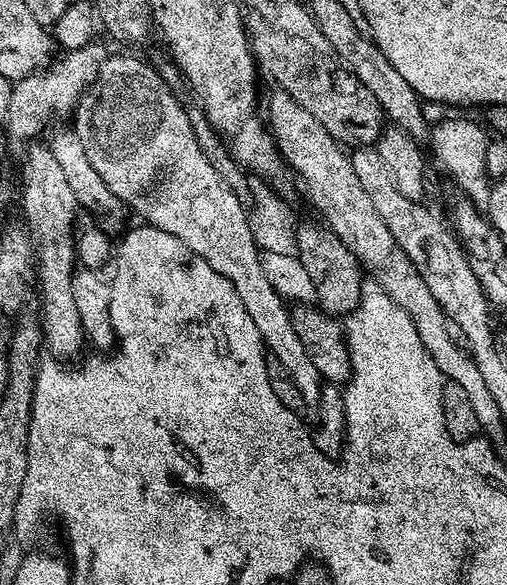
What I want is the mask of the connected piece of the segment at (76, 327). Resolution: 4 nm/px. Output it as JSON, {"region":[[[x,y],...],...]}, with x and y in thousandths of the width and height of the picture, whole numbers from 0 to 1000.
{"region":[[[79,244],[61,246],[47,268],[47,280],[39,285],[36,313],[47,318],[47,368],[55,373],[51,393],[63,410],[69,441],[75,444],[75,484],[87,499],[79,504],[79,532],[75,544],[83,554],[83,586],[97,609],[120,617],[150,617],[160,612],[158,598],[170,593],[162,542],[154,542],[154,515],[146,515],[142,474],[154,456],[154,431],[150,409],[142,402],[142,379],[150,374],[154,349],[146,337],[146,323],[138,323],[122,289],[114,282],[114,268],[107,268],[97,250],[79,250]]]}

